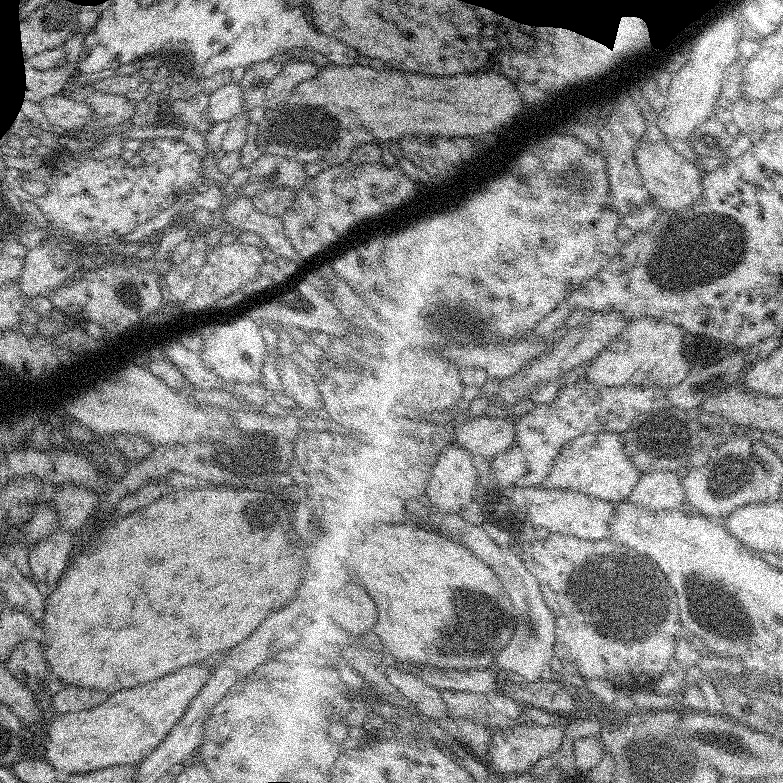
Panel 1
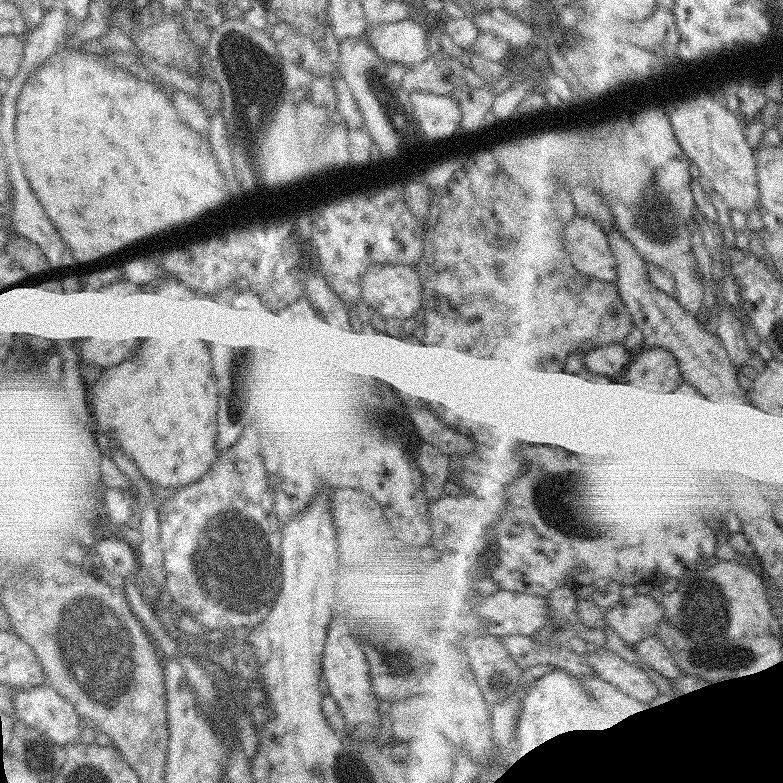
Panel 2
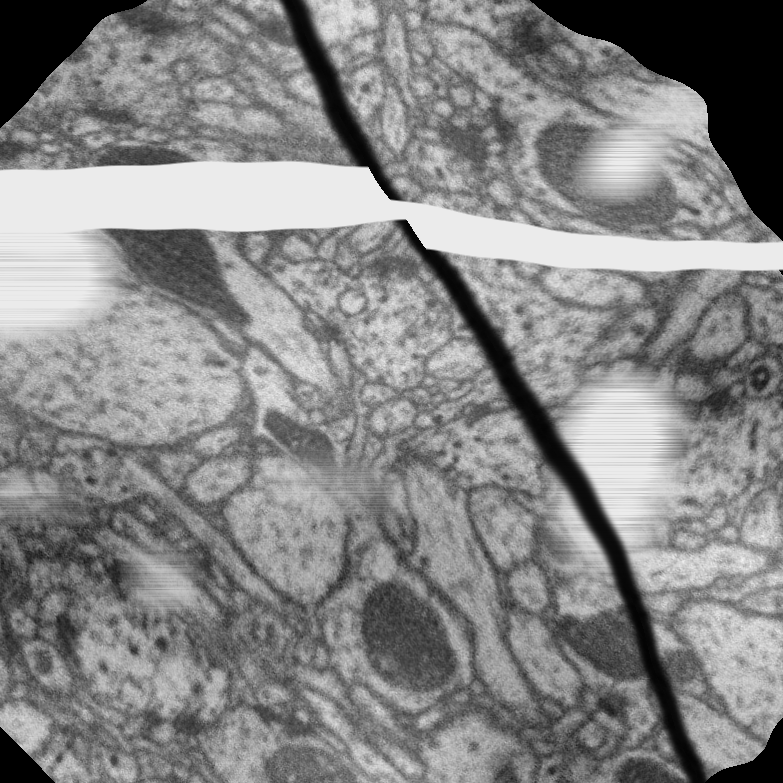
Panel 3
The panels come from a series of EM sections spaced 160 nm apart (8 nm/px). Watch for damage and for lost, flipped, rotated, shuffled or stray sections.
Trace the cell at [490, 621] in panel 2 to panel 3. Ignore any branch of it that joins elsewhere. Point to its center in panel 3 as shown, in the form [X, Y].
[648, 573]

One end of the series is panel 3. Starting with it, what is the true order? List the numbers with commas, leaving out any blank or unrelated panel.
3, 2, 1

